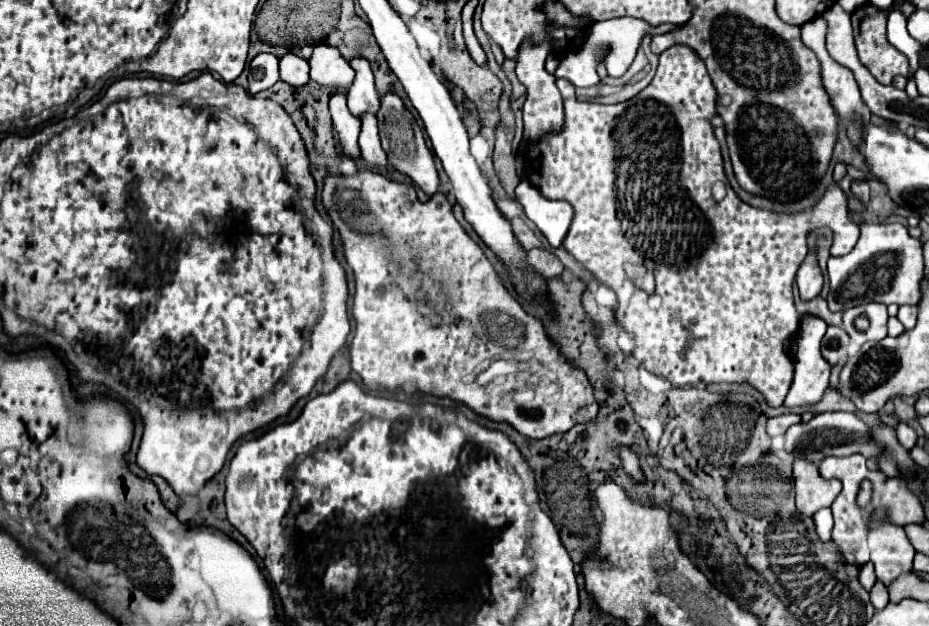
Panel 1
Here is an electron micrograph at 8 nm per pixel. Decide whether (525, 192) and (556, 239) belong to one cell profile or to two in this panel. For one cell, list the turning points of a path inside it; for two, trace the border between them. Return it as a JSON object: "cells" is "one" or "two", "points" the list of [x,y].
{"cells":"one","points":[[541,216]]}

